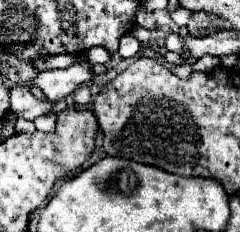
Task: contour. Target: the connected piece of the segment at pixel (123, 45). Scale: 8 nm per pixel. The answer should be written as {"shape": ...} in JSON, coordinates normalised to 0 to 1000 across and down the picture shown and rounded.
{"shape":[[[550,142],[517,147],[517,168],[500,168],[500,211],[492,228],[508,237],[513,250],[558,246],[567,228],[583,216],[588,185],[550,151]]]}

